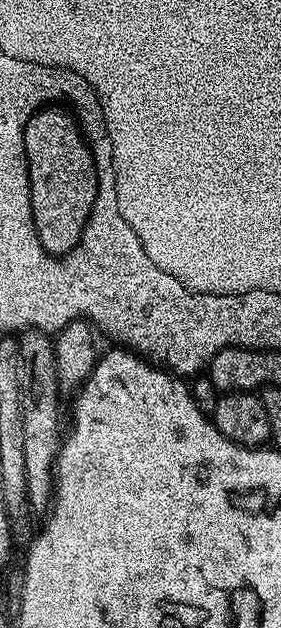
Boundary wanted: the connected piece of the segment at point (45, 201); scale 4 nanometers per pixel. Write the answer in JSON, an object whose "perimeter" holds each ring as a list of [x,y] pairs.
{"perimeter":[[[36,113],[26,120],[25,134],[21,136],[23,151],[29,164],[29,194],[31,205],[93,205],[93,165],[89,165],[89,153],[73,129],[73,121],[65,113]]]}

